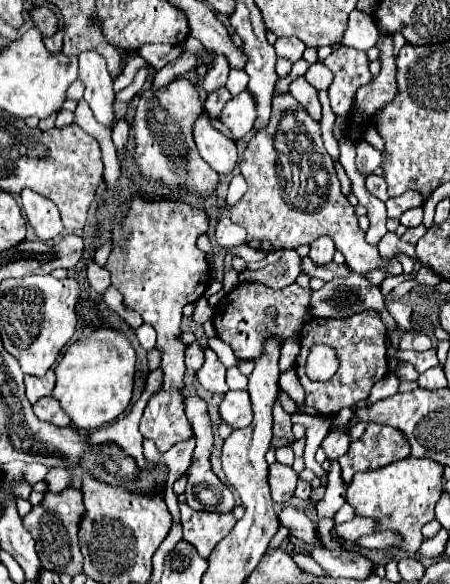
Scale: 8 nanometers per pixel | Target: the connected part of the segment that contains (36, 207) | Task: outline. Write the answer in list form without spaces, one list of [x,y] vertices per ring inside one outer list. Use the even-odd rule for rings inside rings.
[[[24,189],[22,209],[26,213],[28,223],[34,227],[38,239],[42,241],[56,239],[62,233],[64,225],[62,225],[56,205],[52,205],[52,201],[42,197],[40,193],[34,193],[32,189]]]

